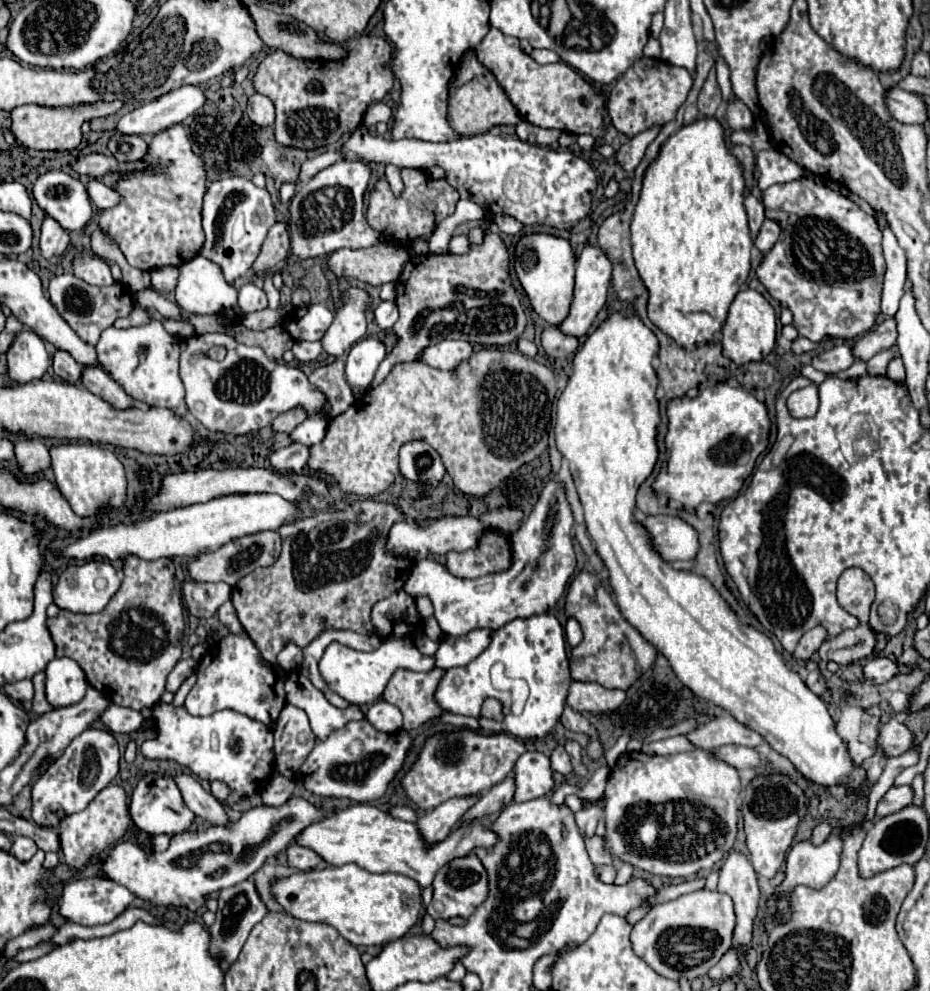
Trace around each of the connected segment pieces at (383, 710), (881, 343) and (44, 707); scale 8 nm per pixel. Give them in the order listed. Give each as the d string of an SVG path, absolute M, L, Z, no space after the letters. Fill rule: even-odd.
M376 701L374 705L370 705L366 719L378 729L378 731L386 731L386 733L396 733L402 729L402 713L396 705L388 703L388 701Z
M886 319L852 345L852 355L860 361L868 361L876 353L890 349L894 345L894 337L894 319Z
M45 672L37 673L33 678L34 697L32 700L32 710L37 714L49 712L53 707L46 701L45 695Z

